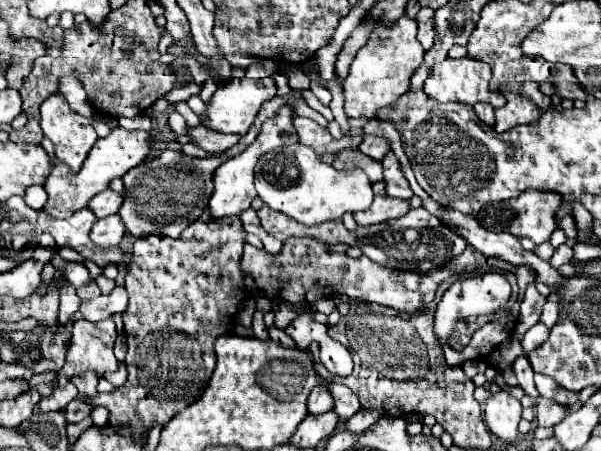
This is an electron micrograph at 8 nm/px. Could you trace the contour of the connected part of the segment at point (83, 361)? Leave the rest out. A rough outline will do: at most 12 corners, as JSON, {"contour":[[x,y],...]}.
{"contour":[[75,321],[59,371],[63,387],[81,371],[117,371],[115,323]]}

